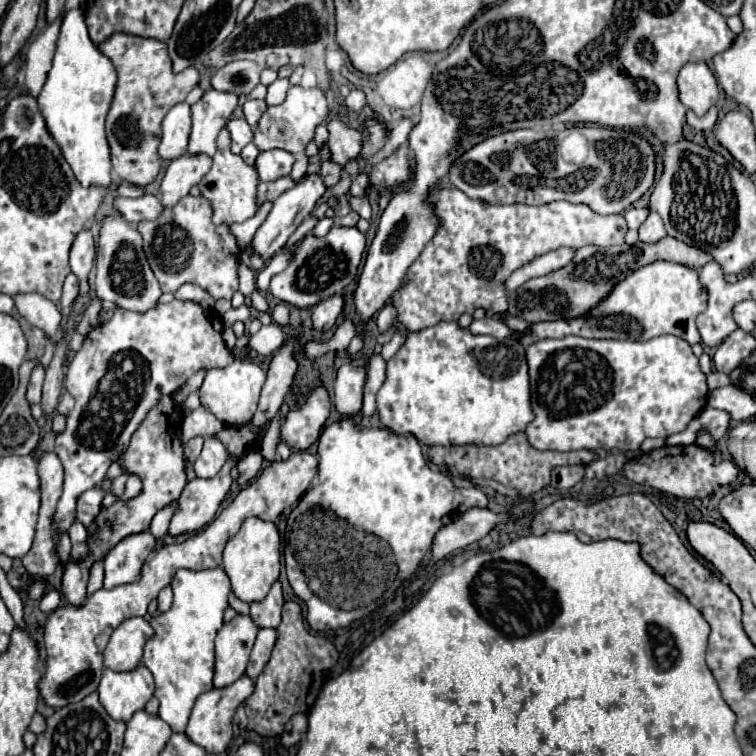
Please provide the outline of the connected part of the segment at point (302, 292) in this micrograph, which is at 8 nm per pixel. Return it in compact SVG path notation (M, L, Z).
M331 226L325 238L313 238L309 234L295 246L293 258L287 264L289 270L283 270L281 274L275 274L271 278L269 292L275 298L289 302L297 308L311 308L333 294L341 294L343 288L349 282L353 282L363 250L365 250L365 236L355 226L351 228Z

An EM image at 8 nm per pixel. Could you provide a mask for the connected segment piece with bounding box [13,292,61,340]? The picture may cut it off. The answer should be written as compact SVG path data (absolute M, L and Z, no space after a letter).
M29 292L29 294L15 294L15 308L19 314L35 328L41 328L47 336L57 340L61 330L61 312L59 308L47 300L43 294Z

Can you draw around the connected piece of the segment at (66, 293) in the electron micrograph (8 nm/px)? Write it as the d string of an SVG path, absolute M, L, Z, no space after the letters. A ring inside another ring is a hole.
M69 274L65 278L65 284L63 284L63 296L61 296L61 308L63 312L67 312L67 308L73 304L73 300L77 298L79 294L79 280L75 274Z

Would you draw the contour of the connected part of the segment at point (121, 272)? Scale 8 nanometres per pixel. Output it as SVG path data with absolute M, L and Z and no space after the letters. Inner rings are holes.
M117 214L105 218L97 248L97 276L95 276L95 294L99 300L109 300L115 306L131 312L147 312L157 306L161 288L151 272L147 258L141 248L141 236L135 228L127 224L127 220Z

